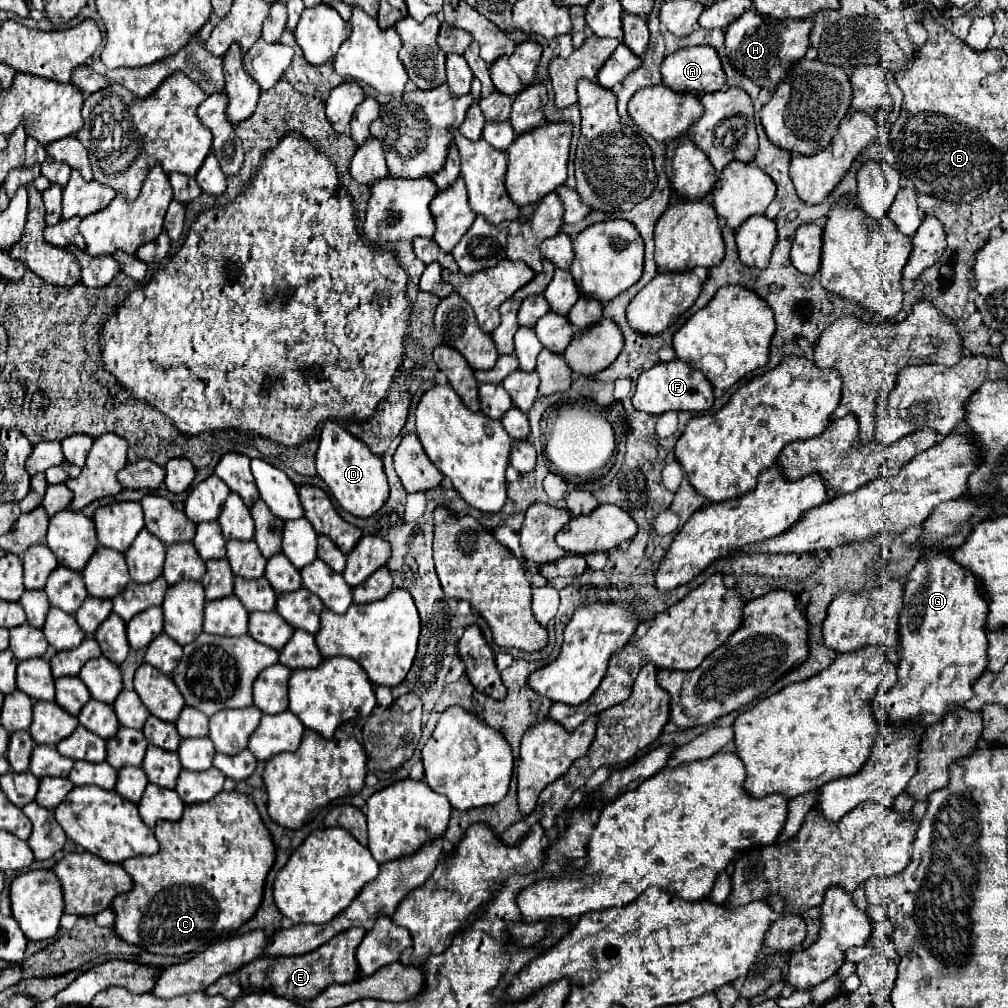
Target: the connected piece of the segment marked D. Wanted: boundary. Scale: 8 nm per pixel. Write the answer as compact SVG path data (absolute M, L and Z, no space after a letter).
M328 420L322 428L320 446L316 452L316 472L330 488L332 496L352 516L368 518L382 508L388 500L388 480L382 468L382 460L362 444L362 440L354 438L350 432L340 428L336 422Z

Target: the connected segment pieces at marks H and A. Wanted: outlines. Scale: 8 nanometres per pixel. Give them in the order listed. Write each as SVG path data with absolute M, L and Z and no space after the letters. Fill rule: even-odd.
M756 10L744 12L738 20L734 20L726 28L726 52L728 60L738 72L748 76L756 86L774 90L786 76L790 64L804 58L806 50L810 48L810 28L814 20L774 20L770 16L762 16Z
M694 46L668 54L662 62L662 82L674 92L704 96L726 84L718 54L710 46Z

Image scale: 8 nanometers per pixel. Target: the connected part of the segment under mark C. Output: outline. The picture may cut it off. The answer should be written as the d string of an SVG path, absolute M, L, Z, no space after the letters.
M220 792L214 800L186 806L178 824L158 822L154 826L154 834L160 842L158 854L130 858L122 864L132 876L134 886L130 892L118 894L110 904L116 914L114 932L118 938L140 946L150 954L184 956L228 932L238 930L256 914L276 852L252 798L240 792Z

